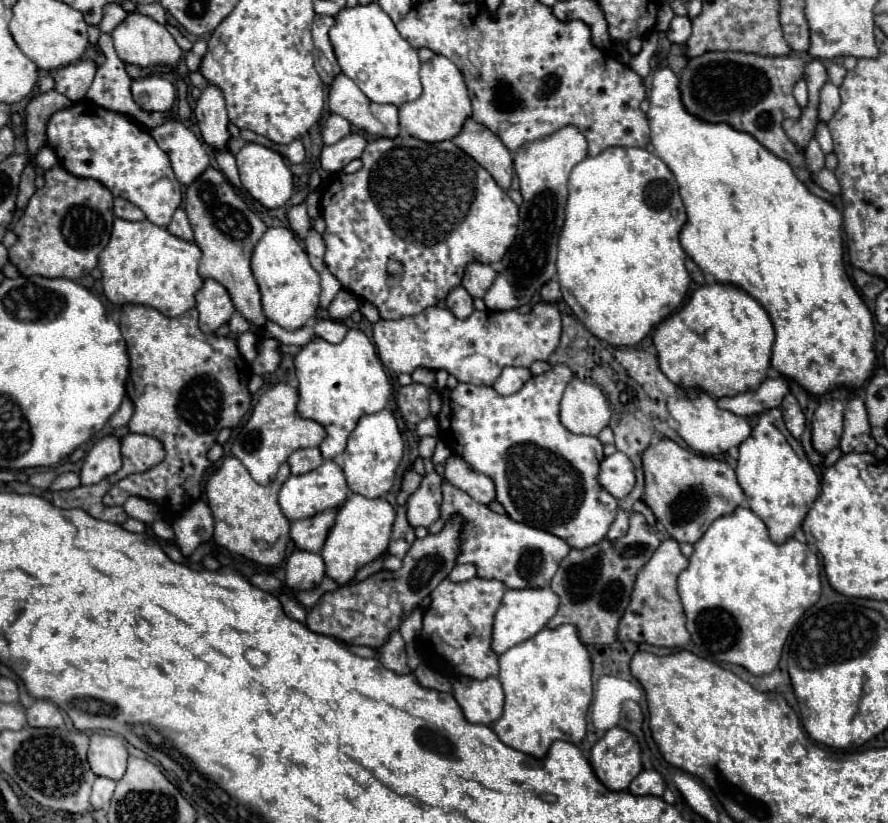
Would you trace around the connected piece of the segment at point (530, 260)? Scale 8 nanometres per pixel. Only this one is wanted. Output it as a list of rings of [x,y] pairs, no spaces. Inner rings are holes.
[[[567,125],[543,139],[523,145],[515,153],[515,173],[519,177],[523,205],[519,207],[519,235],[509,249],[509,267],[499,273],[483,301],[491,311],[509,311],[527,305],[539,287],[555,277],[557,241],[563,229],[567,203],[567,177],[571,169],[587,157],[587,139],[575,125]]]

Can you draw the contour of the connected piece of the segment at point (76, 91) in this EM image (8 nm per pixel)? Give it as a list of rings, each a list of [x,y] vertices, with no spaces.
[[[77,61],[65,65],[55,75],[55,91],[63,93],[71,101],[81,101],[93,81],[97,65],[93,61]]]

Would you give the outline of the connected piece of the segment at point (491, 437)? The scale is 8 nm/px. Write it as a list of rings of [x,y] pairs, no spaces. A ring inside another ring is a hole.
[[[553,365],[547,373],[531,377],[517,393],[507,397],[499,395],[493,387],[477,387],[469,383],[457,383],[453,389],[435,387],[441,397],[437,421],[449,449],[461,455],[475,471],[493,479],[497,501],[513,521],[557,535],[573,549],[585,549],[605,539],[611,523],[615,521],[617,499],[597,483],[599,463],[605,457],[601,441],[589,435],[575,435],[559,421],[559,401],[571,377],[573,373],[567,365]],[[443,393],[449,399],[449,407],[443,407]]]

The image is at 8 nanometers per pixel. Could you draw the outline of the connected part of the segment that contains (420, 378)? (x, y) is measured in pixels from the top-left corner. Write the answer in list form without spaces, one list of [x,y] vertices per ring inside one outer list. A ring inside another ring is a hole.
[[[415,369],[411,373],[411,377],[413,377],[415,383],[423,383],[427,387],[435,385],[435,371],[431,371],[431,369]]]

